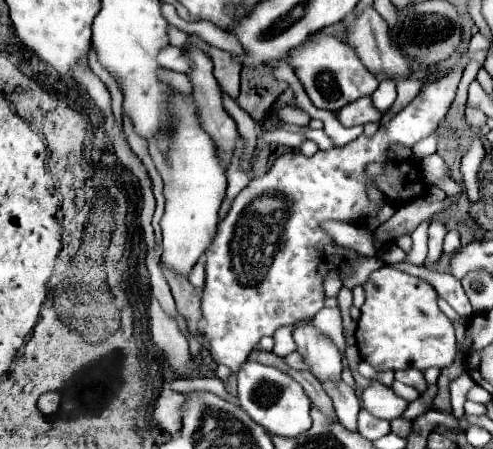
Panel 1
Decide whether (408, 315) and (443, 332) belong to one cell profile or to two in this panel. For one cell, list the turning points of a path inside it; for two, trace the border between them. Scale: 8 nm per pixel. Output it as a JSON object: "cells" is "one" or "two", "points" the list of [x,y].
{"cells":"one","points":[[425,324]]}

